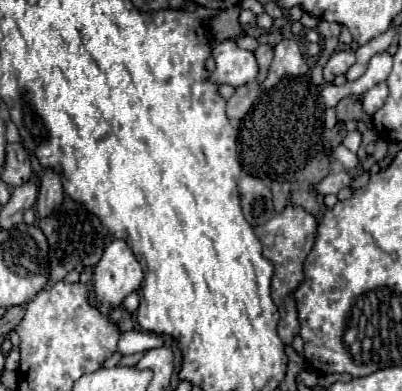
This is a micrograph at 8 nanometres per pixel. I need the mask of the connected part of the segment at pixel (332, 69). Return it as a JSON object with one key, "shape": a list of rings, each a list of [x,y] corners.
{"shape":[[[337,51],[331,55],[331,59],[327,61],[325,69],[323,69],[323,77],[325,81],[333,81],[337,75],[345,75],[349,71],[349,67],[356,62],[354,51]]]}

